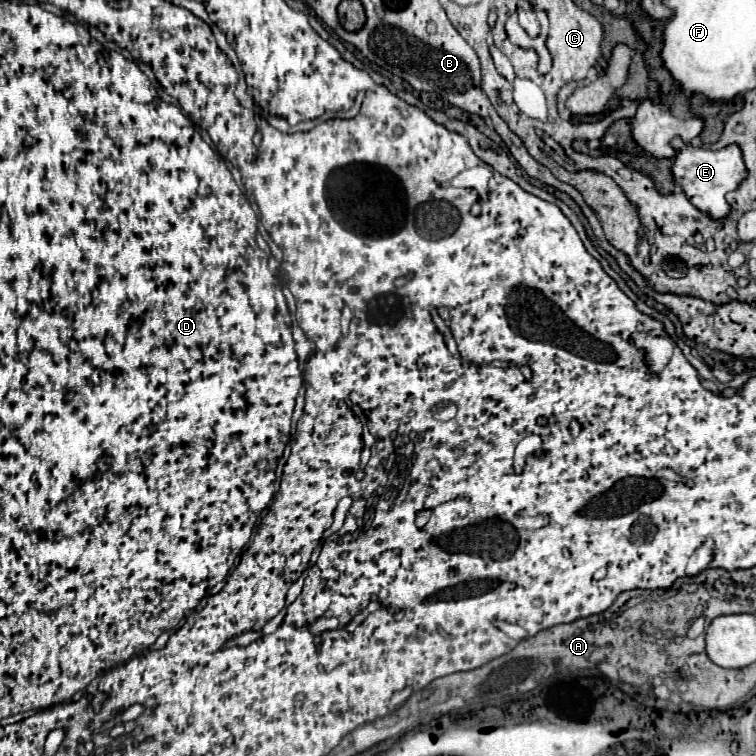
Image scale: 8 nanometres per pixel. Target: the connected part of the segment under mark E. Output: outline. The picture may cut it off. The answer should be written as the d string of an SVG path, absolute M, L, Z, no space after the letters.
M736 144L726 146L724 150L706 150L696 146L684 146L676 152L674 166L674 184L682 188L686 198L704 214L710 218L724 218L730 212L730 206L726 202L726 194L736 190L738 184L746 178L746 166L740 154L740 148Z

